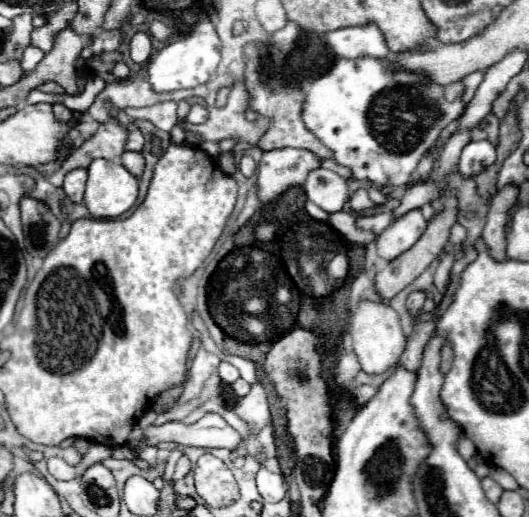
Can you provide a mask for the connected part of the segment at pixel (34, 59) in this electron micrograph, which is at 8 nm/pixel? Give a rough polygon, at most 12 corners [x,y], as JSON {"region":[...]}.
{"region":[[29,46],[21,58],[25,72],[31,72],[41,60],[43,52]]}

